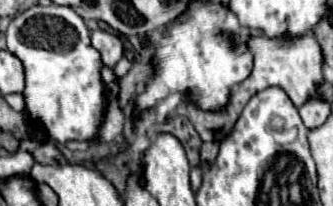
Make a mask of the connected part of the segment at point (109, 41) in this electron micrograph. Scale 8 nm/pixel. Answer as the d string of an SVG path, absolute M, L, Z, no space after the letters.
M102 29L92 31L92 45L100 51L102 61L108 67L114 67L120 61L120 57L124 55L122 39L118 35L112 35L112 33L102 31Z

